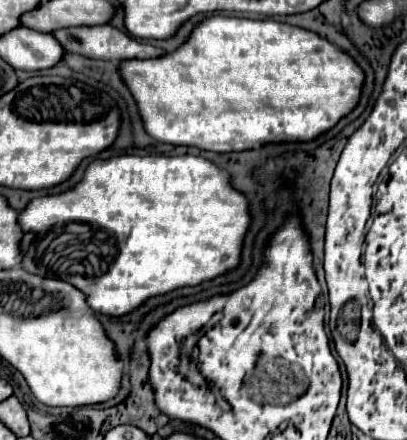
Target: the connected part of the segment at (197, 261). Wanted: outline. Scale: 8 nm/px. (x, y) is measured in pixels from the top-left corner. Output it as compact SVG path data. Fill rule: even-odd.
M119 155L119 157L111 157L111 159L91 161L87 165L81 181L75 187L71 187L63 193L51 193L51 195L31 199L27 203L27 207L23 211L19 211L17 223L23 229L23 237L19 241L19 253L21 253L21 267L25 271L29 271L33 275L61 279L65 283L71 283L87 297L87 305L91 309L95 309L97 313L103 313L103 315L119 317L119 315L125 315L125 313L137 309L147 297L169 293L169 291L173 291L177 287L183 287L183 285L197 285L205 279L213 279L213 277L233 269L239 261L243 235L249 227L249 213L247 213L247 199L229 185L227 171L215 167L211 161L207 161L203 157L195 157L195 155L177 155L177 157L167 157L167 155L145 155L145 157Z

